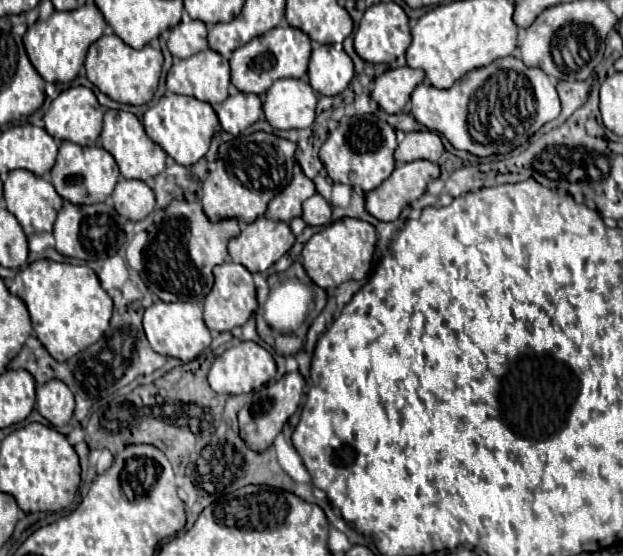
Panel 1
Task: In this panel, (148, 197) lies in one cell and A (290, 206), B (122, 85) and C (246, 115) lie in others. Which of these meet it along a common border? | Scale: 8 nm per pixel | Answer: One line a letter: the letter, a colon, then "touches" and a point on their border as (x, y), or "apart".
A: apart
B: apart
C: apart

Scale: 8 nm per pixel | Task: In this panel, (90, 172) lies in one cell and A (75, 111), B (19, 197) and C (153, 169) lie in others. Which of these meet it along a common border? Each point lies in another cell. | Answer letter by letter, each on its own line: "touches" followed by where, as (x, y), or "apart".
A: touches (78, 144)
B: touches (55, 188)
C: touches (113, 157)

